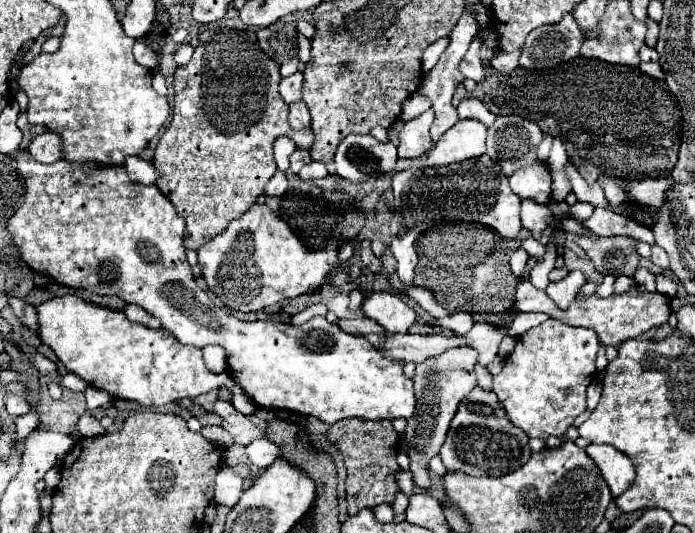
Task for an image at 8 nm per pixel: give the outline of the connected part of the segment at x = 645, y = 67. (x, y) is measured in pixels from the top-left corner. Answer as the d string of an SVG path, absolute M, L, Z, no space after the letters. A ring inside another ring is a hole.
M641 62L639 68L642 72L658 80L664 80L665 78L659 62Z

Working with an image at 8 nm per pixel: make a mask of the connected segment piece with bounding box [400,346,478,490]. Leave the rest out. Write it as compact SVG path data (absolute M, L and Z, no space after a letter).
M462 346L462 348L450 348L436 358L417 364L413 376L417 399L416 408L413 416L407 421L404 434L400 434L400 438L406 440L408 444L408 458L410 458L410 472L412 472L414 486L422 490L432 488L432 480L428 474L428 462L440 452L446 440L450 422L458 410L458 404L476 386L476 376L474 376L476 358L478 358L478 352L474 348Z

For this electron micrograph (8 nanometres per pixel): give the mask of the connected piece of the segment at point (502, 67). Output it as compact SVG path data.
M520 50L506 54L506 52L496 52L494 58L490 60L490 66L502 74L510 74L516 66L518 66L518 58L520 58Z

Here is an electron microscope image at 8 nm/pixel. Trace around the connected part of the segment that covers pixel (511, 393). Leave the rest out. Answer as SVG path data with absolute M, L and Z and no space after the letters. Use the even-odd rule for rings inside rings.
M548 318L536 328L530 328L526 334L516 338L514 352L506 358L504 368L500 374L492 378L492 392L502 402L508 418L522 428L528 438L542 438L548 436L562 436L568 426L572 426L574 418L586 410L586 388L596 378L596 358L598 358L600 340L594 330L590 328L574 328L562 324L560 320Z

